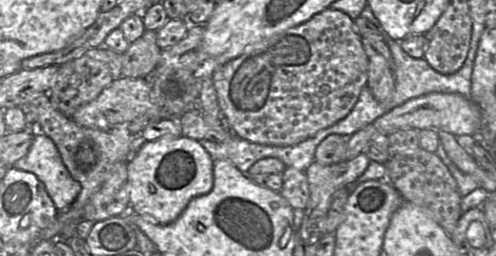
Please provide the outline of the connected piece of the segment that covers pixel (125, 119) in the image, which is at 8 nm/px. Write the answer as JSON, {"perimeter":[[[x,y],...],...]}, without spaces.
{"perimeter":[[[120,77],[104,88],[95,100],[77,109],[71,119],[81,127],[109,131],[117,124],[130,123],[146,114],[167,112],[151,101],[150,91],[151,87],[144,78]]]}

